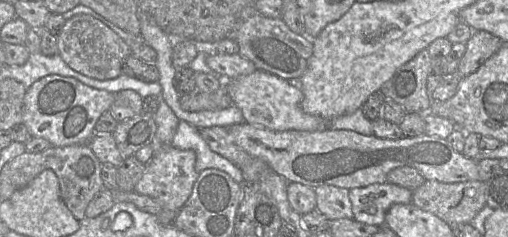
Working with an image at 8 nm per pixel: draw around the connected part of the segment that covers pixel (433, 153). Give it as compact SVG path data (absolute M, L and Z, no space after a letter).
M246 122L232 125L228 134L249 155L262 160L288 183L316 188L332 185L345 189L386 183L388 173L398 167L416 169L426 180L459 183L480 180L478 161L457 152L446 139L422 134L400 139L363 135L353 130L326 128L318 131L273 131Z

